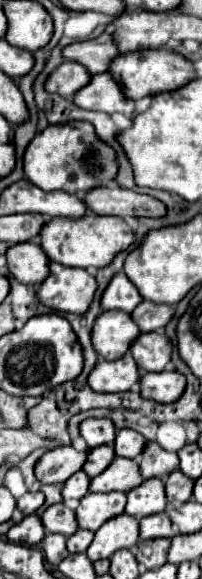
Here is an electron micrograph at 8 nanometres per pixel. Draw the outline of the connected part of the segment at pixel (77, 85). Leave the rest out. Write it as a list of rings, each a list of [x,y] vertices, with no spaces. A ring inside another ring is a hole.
[[[65,61],[45,81],[45,91],[47,93],[59,93],[61,97],[71,99],[73,93],[79,91],[83,85],[87,85],[89,79],[91,79],[91,75],[79,63]]]

